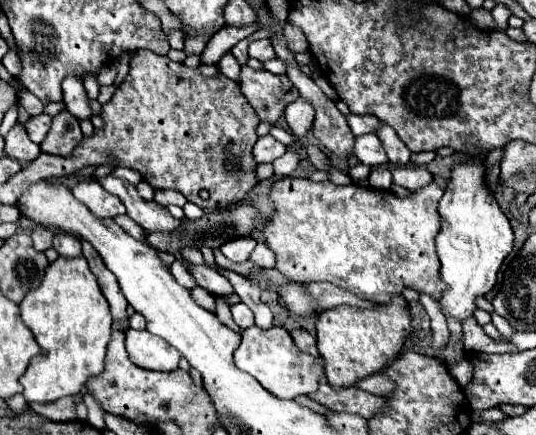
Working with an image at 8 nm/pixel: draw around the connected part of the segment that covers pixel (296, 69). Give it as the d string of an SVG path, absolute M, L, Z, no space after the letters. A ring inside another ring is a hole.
M274 26L274 32L272 32L270 42L272 42L274 50L276 50L276 56L288 64L288 72L286 72L286 76L290 76L290 82L298 88L298 92L300 92L302 96L306 96L306 100L314 102L314 108L316 108L316 120L314 120L312 132L314 132L316 140L318 140L324 148L328 148L332 154L336 154L338 158L346 158L346 160L348 160L348 158L352 156L352 148L354 148L354 140L356 140L356 138L354 138L354 134L352 134L352 130L350 130L346 118L340 114L340 110L336 108L336 104L334 104L334 102L332 102L332 100L330 100L330 98L328 98L328 96L316 86L316 82L314 82L312 78L308 78L306 74L300 72L300 66L296 64L292 52L288 52L286 42L284 42L284 38L282 38L282 30L280 30L278 26Z

